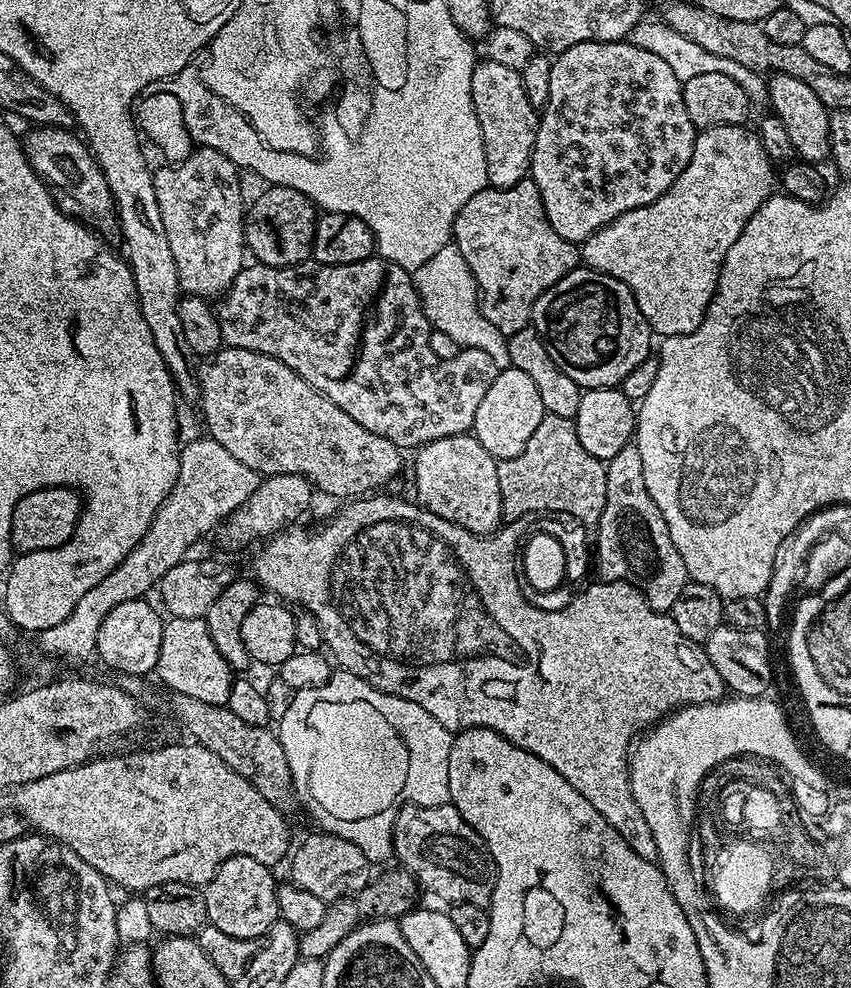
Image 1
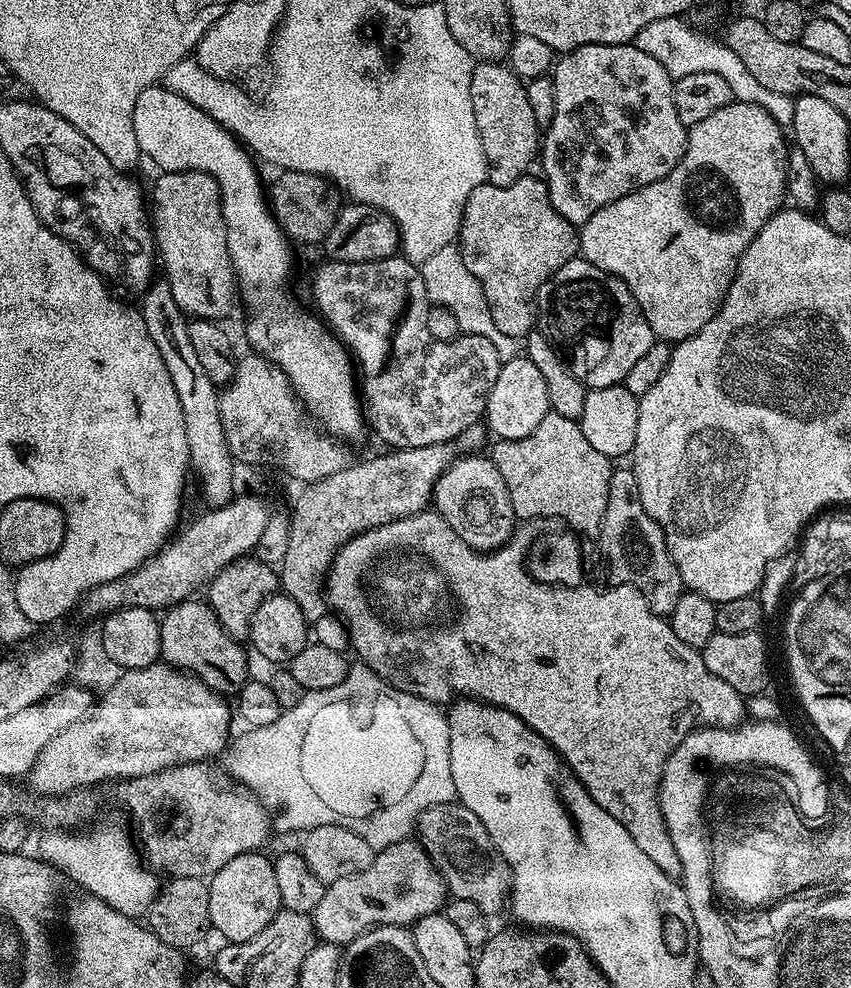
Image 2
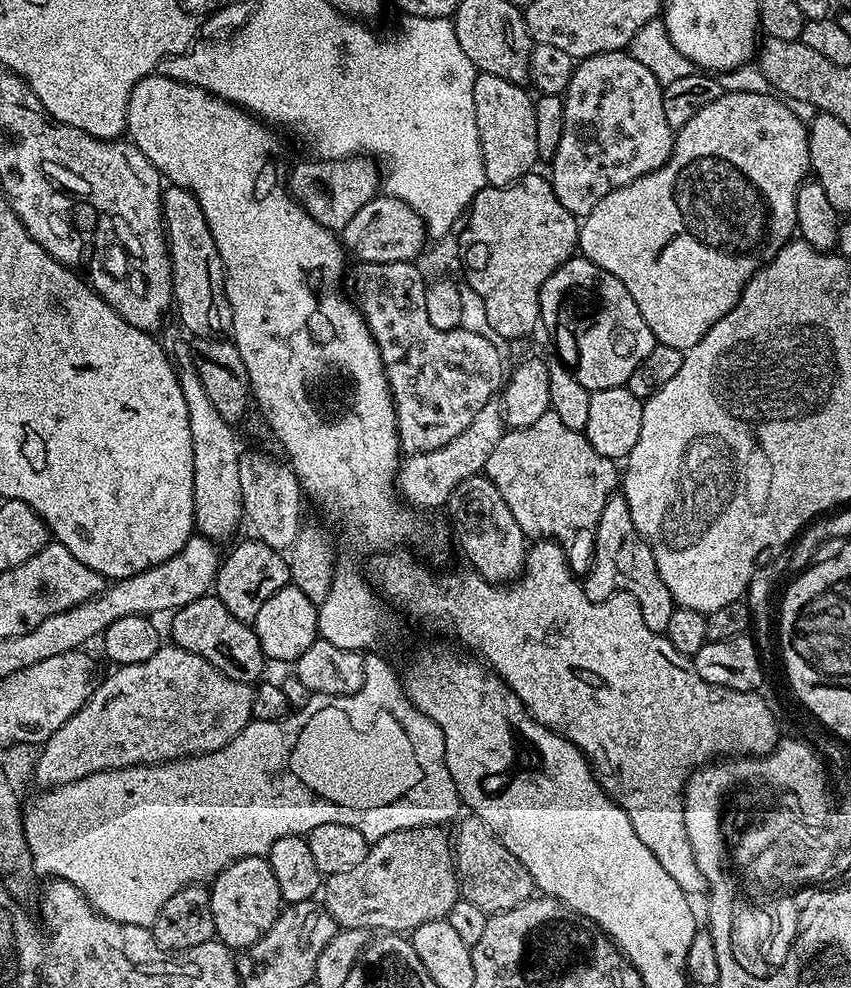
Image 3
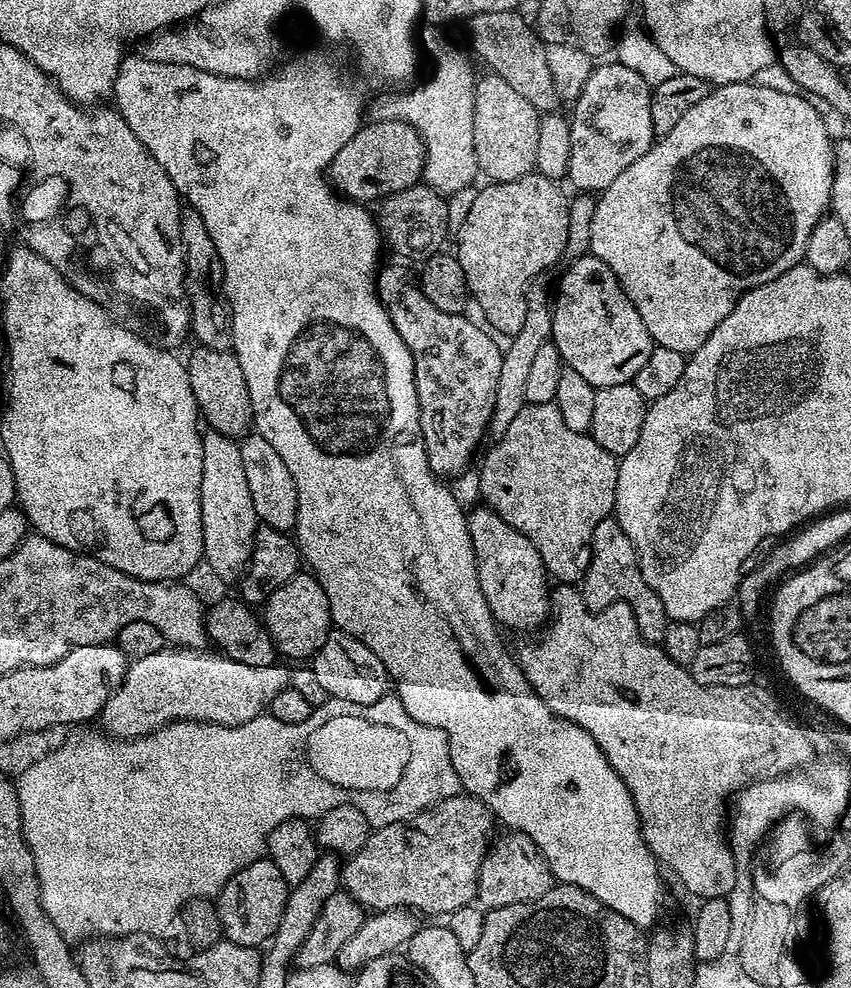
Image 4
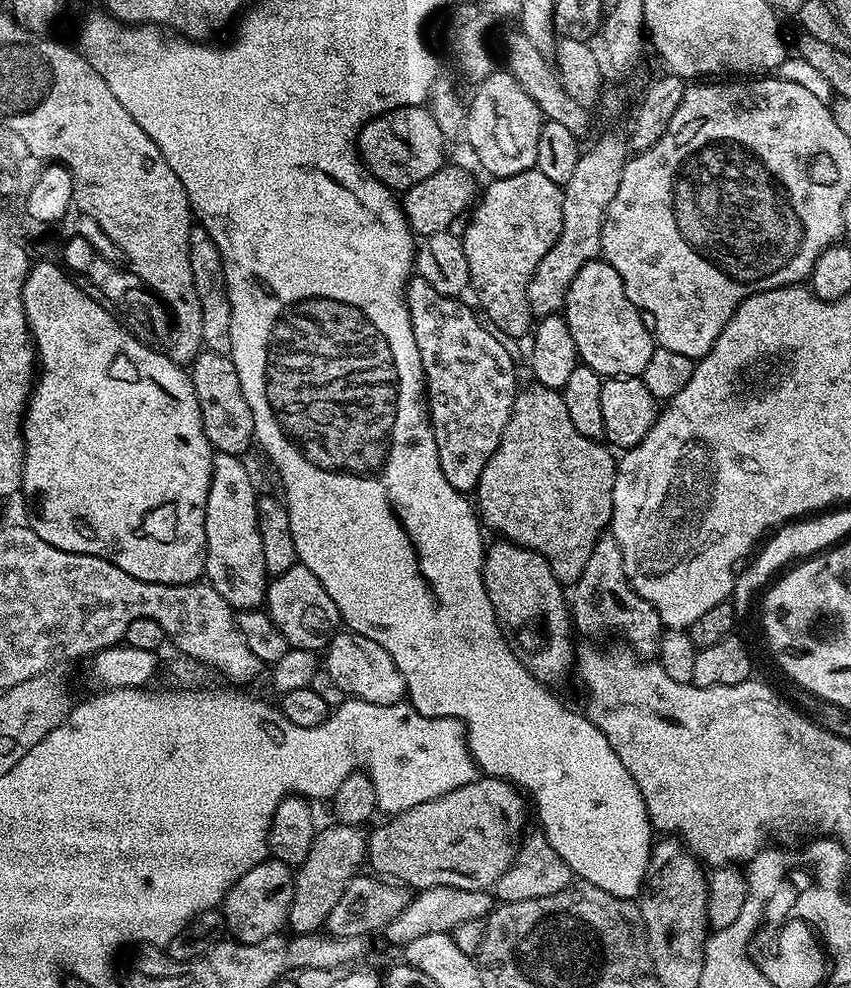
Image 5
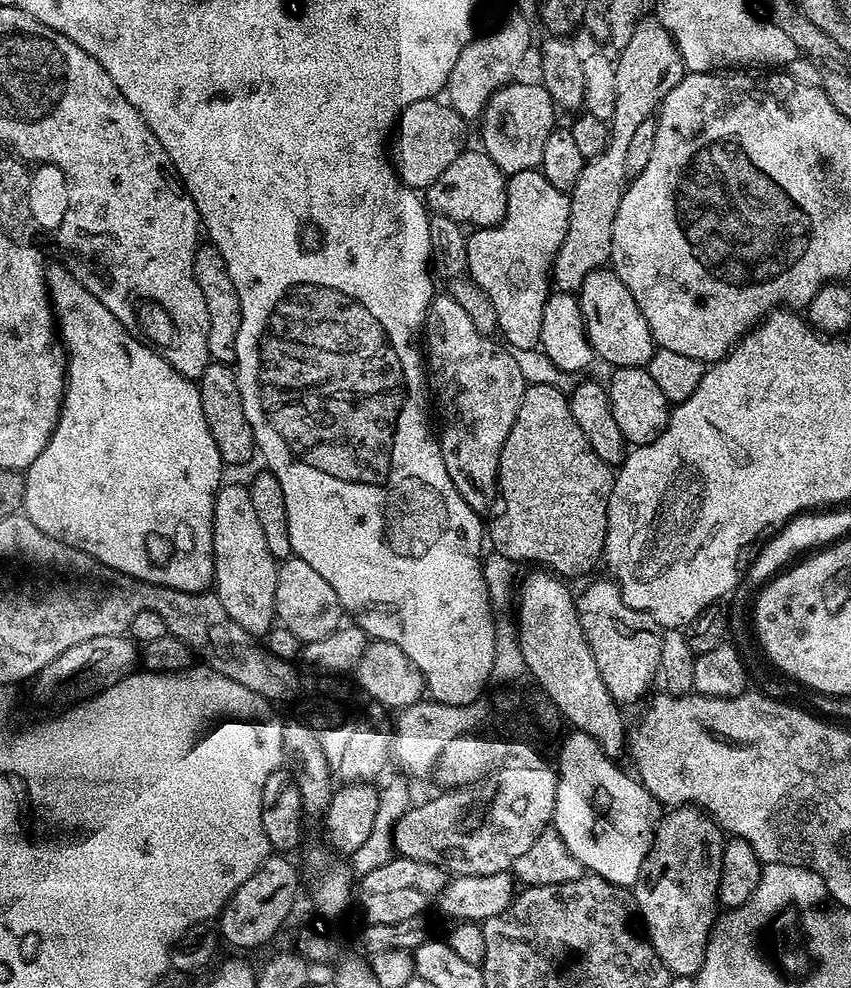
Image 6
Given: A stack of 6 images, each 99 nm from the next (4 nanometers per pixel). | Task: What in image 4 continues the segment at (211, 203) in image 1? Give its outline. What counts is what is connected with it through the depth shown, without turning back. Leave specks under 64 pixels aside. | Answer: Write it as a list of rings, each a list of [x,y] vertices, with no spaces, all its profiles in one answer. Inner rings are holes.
[[[188,206],[181,211],[180,229],[182,246],[186,258],[186,278],[184,285],[188,291],[188,309],[192,312],[191,335],[195,343],[210,350],[229,351],[232,347],[232,318],[228,311],[228,299],[224,296],[224,267],[218,258],[218,246],[202,222],[202,214]]]

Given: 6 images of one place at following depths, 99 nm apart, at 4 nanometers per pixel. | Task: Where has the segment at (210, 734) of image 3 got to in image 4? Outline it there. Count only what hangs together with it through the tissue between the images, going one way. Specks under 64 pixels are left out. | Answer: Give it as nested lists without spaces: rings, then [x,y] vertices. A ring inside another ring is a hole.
[[[166,646],[155,654],[133,661],[122,686],[104,704],[100,715],[103,729],[113,737],[133,740],[178,720],[206,721],[208,724],[242,725],[263,715],[276,694],[289,687],[289,667],[277,662],[270,666],[247,666],[234,662],[223,653],[208,648]]]

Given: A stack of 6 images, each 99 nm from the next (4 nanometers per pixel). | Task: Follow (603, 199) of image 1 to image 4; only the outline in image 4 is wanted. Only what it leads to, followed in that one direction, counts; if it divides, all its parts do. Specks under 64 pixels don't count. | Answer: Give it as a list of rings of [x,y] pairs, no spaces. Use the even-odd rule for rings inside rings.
[[[619,62],[597,63],[586,78],[586,86],[571,105],[570,119],[570,160],[567,183],[576,187],[580,194],[599,194],[626,170],[646,150],[650,150],[657,139],[654,124],[650,122],[652,88]]]

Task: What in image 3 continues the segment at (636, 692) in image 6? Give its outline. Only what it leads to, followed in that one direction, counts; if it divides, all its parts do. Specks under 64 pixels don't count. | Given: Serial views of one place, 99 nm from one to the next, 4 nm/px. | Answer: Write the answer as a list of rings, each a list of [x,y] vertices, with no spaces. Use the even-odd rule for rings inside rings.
[[[613,494],[602,509],[602,518],[596,527],[596,553],[582,583],[586,598],[593,601],[610,598],[615,592],[628,592],[638,602],[646,626],[661,634],[667,633],[670,614],[678,607],[658,574],[652,547],[638,534],[630,518],[630,506],[622,494]]]

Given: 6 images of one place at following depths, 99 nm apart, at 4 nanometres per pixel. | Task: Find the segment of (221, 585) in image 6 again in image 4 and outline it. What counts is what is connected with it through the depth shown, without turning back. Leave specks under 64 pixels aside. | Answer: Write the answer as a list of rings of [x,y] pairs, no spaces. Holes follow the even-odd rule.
[[[211,430],[205,431],[202,435],[200,505],[204,543],[203,563],[212,567],[214,575],[221,576],[224,580],[234,579],[233,581],[248,567],[258,527],[254,501],[250,496],[249,483],[246,482],[245,467],[242,466],[239,452],[240,445],[231,436],[223,436]]]

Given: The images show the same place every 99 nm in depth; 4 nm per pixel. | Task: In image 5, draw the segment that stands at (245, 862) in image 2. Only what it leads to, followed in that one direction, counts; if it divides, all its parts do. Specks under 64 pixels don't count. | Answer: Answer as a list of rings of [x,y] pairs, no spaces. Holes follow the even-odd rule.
[[[265,858],[256,863],[254,870],[246,870],[222,901],[222,915],[227,931],[232,931],[229,932],[231,939],[241,944],[253,944],[277,935],[287,925],[295,885],[293,869],[280,860]]]

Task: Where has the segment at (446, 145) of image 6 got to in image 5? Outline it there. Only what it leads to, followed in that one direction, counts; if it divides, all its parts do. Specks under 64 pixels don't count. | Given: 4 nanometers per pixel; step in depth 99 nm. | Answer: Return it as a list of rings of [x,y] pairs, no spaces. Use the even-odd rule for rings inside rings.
[[[415,104],[375,116],[360,132],[358,151],[371,176],[391,188],[393,193],[403,194],[422,182],[422,178],[430,178],[430,174],[445,167],[444,143],[444,131],[438,126],[431,111]]]

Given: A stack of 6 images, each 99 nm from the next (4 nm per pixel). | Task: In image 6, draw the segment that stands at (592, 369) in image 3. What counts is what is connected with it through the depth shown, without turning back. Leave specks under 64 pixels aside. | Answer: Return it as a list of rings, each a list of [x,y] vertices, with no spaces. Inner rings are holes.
[[[605,266],[591,272],[582,282],[578,299],[588,341],[599,359],[601,356],[606,363],[612,364],[613,369],[642,368],[647,365],[654,351],[650,326],[646,318],[642,318],[638,302],[634,302],[630,290],[626,290],[622,278],[618,278],[611,267]]]

